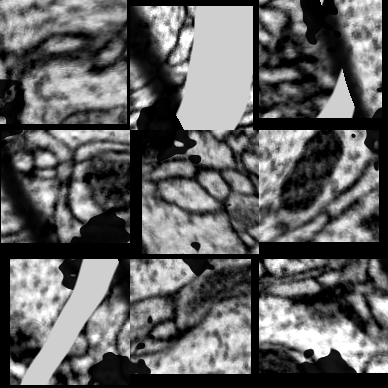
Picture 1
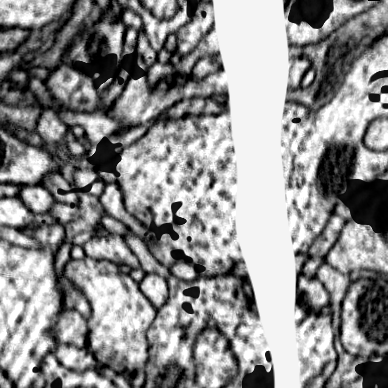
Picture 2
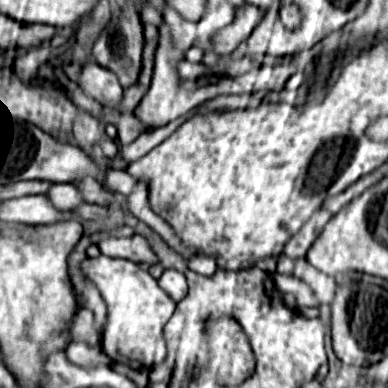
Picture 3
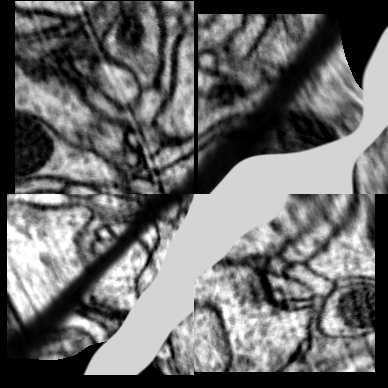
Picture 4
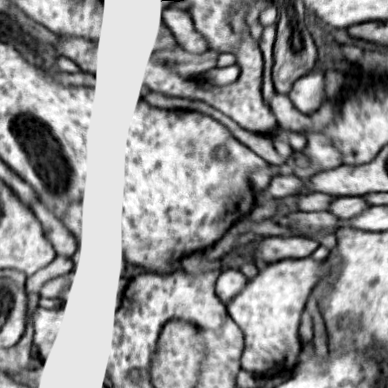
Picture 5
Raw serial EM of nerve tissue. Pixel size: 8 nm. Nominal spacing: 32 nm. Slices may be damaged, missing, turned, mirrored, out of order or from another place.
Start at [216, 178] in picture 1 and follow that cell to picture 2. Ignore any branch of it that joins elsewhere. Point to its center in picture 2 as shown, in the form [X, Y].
[38, 199]

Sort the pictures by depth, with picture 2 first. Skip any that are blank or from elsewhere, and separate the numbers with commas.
2, 3, 4, 5, 1

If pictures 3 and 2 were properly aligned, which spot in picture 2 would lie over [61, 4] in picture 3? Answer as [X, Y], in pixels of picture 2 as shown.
[38, 7]

